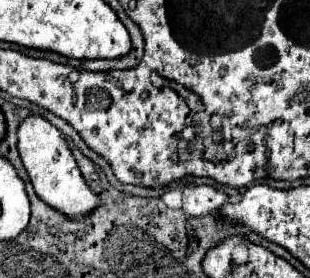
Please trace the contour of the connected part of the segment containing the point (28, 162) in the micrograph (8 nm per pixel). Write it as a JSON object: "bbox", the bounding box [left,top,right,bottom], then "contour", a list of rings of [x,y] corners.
{"bbox":[17,116,99,220],"contour":[[[29,116],[17,130],[17,148],[23,160],[23,166],[29,174],[29,180],[41,200],[45,200],[51,208],[65,214],[69,220],[85,220],[99,206],[99,194],[95,194],[85,182],[77,162],[65,144],[63,134],[45,118]]]}

